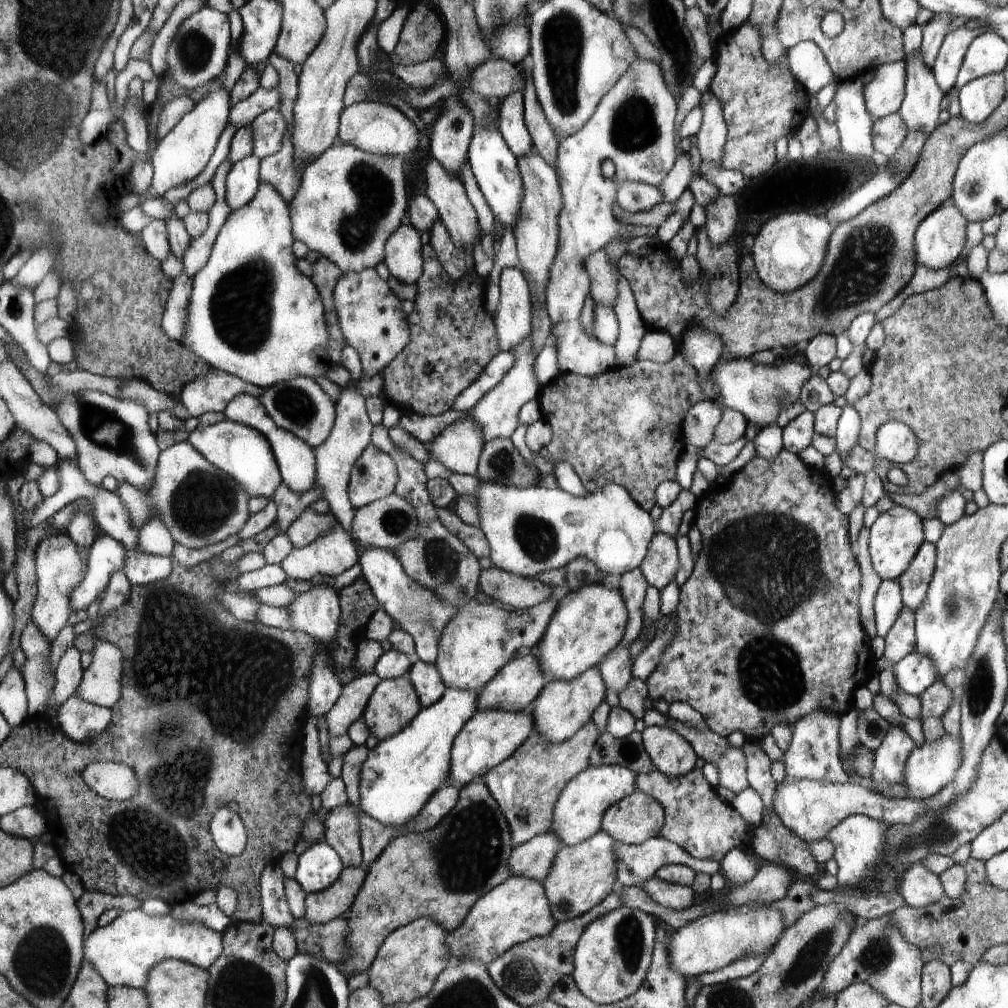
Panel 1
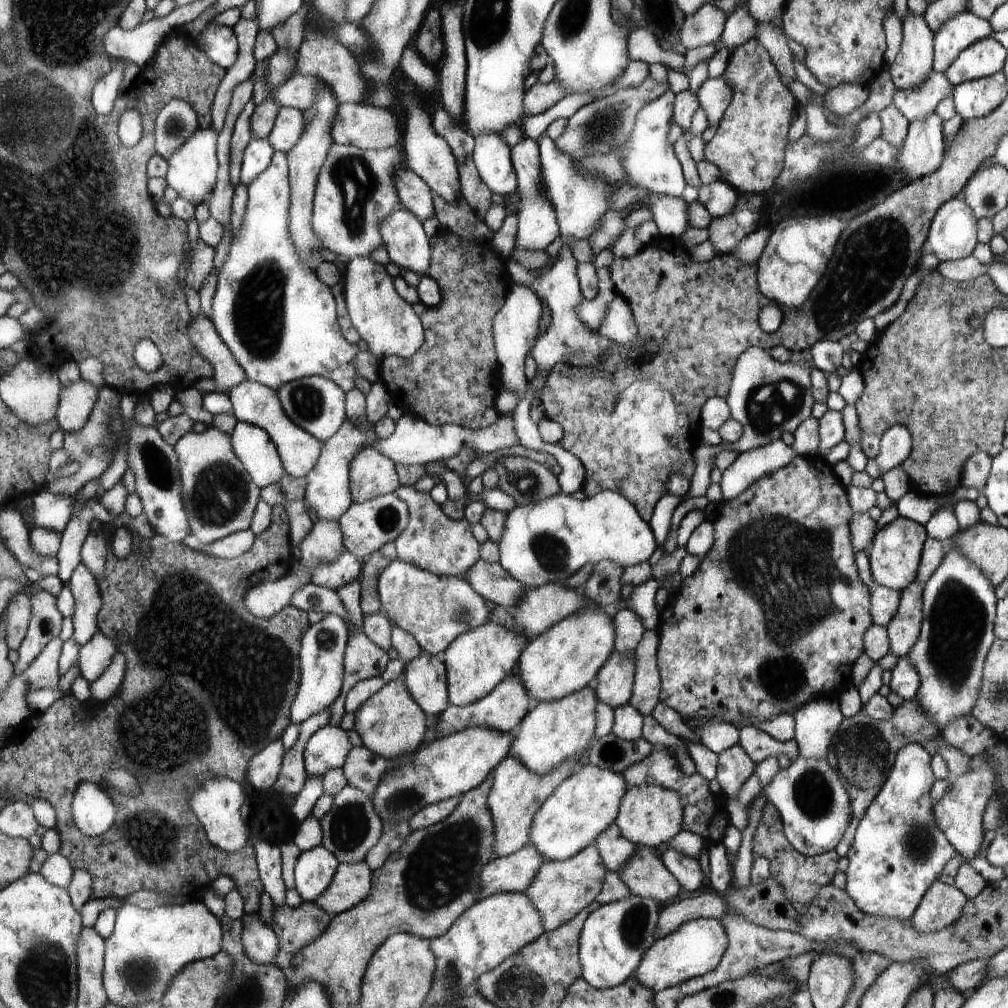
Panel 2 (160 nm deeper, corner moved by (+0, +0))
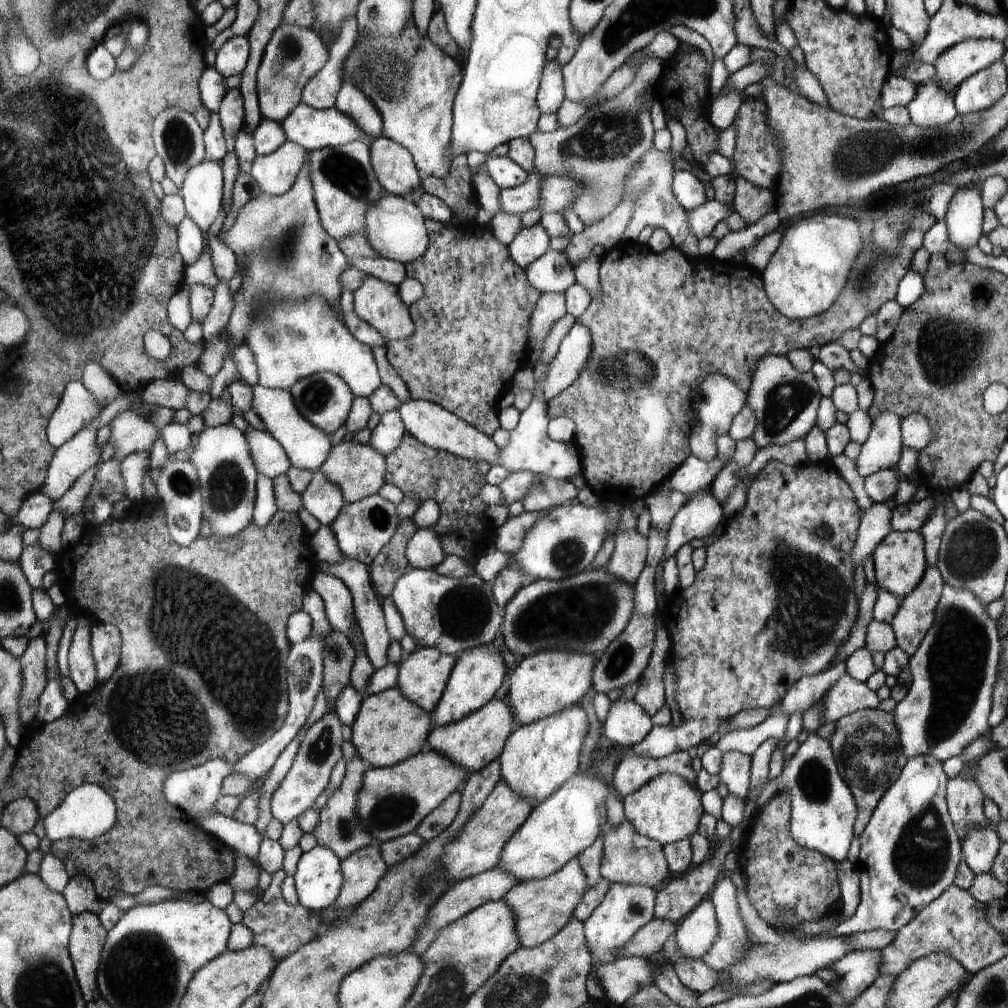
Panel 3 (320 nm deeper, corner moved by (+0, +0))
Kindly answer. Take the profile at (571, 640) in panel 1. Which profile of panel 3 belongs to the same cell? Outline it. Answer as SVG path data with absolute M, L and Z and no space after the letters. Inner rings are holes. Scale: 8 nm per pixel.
M542 651L517 661L518 665L510 677L510 690L507 703L514 715L517 715L519 726L529 725L538 722L540 719L561 713L566 710L566 706L580 703L580 698L590 690L592 686L592 657L593 655L583 655L581 652L565 653L562 651Z

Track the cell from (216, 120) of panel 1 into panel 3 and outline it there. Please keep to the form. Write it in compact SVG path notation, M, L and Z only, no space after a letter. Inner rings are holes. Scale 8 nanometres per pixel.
M207 158L188 173L181 193L187 202L187 213L207 235L222 214L224 168Z

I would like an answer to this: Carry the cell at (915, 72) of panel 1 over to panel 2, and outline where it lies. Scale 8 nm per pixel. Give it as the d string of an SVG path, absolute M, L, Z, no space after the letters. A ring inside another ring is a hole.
M908 11L901 20L902 42L889 72L896 89L918 86L933 70L933 31L923 16Z

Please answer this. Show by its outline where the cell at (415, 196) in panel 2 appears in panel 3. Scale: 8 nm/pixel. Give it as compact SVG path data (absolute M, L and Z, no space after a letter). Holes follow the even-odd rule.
M383 135L375 138L372 142L372 163L374 170L376 170L377 178L386 194L409 197L411 190L420 187L422 175L415 167L411 154L396 141L390 140Z

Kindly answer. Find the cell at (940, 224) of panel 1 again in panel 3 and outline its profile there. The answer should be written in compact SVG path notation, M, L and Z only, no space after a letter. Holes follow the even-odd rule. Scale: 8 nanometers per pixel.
M980 186L962 187L953 194L944 221L951 240L963 250L981 240L984 209Z

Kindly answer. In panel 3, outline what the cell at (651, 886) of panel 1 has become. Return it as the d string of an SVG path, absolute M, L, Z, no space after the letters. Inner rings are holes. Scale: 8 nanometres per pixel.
M626 817L616 828L609 823L609 818L607 818L605 826L602 828L604 828L604 832L600 836L603 844L602 864L600 864L602 879L610 883L648 885L656 889L656 884L668 876L670 870L665 858L664 846L660 846L658 841L642 835Z

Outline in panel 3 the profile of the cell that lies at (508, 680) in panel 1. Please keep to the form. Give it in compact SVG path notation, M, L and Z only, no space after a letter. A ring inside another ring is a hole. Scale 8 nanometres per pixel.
M494 699L461 721L450 723L445 727L434 726L432 732L429 733L426 748L441 752L468 774L478 772L500 756L502 748L505 748L504 742L508 740L512 732L512 722L514 722L514 714L507 700Z

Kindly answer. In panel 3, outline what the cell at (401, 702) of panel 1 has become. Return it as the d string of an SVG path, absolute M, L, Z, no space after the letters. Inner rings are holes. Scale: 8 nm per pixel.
M398 687L363 697L358 714L351 724L350 742L368 767L387 767L416 756L426 749L434 727L430 712L410 702Z

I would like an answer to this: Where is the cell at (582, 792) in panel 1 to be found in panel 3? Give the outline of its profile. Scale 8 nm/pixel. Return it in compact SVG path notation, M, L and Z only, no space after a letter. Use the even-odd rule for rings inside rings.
M578 771L552 797L532 806L532 814L518 830L518 833L514 834L512 840L506 844L504 853L501 854L501 860L497 862L497 867L501 871L508 871L510 875L514 875L516 884L518 884L532 879L548 878L564 868L570 860L578 858L604 832L602 826L605 826L608 818L606 808L610 794L608 786L608 781Z

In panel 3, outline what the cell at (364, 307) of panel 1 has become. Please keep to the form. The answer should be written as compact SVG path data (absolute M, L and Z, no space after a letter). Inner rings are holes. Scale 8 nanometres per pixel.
M368 275L353 293L356 316L373 326L387 342L412 337L416 332L416 324L414 324L413 315L410 314L410 306L402 302L398 286Z

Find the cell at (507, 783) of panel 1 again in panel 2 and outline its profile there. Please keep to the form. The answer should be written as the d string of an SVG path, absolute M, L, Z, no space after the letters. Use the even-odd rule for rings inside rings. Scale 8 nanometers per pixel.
M580 755L564 761L553 773L547 775L534 774L525 767L520 759L508 757L494 770L492 792L489 794L489 806L496 826L494 836L494 858L505 857L524 848L530 838L532 824L541 806L554 794L561 782L576 770Z

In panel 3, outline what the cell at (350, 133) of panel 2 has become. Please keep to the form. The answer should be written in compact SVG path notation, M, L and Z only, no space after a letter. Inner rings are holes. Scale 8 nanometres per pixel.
M301 102L280 123L287 140L301 144L308 152L326 147L336 148L337 146L345 145L347 142L358 140L372 147L374 140L365 135L365 132L361 130L361 126L358 128L358 122L352 116L346 115L345 112L343 114L335 106L329 109L315 109Z

